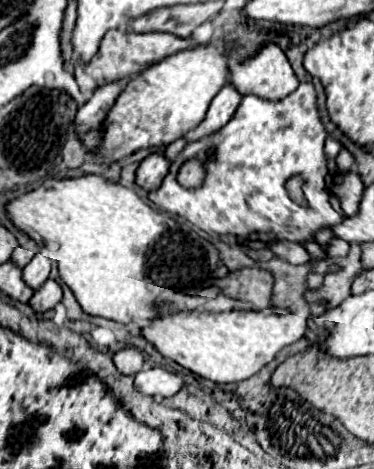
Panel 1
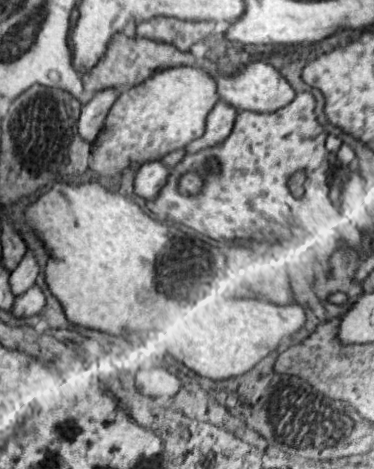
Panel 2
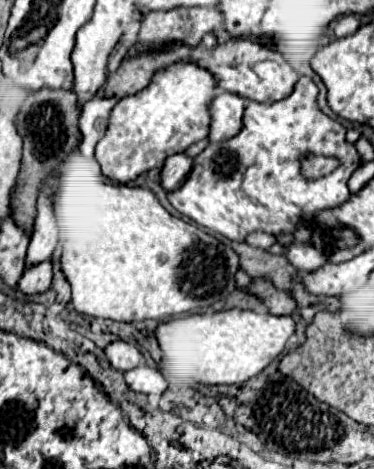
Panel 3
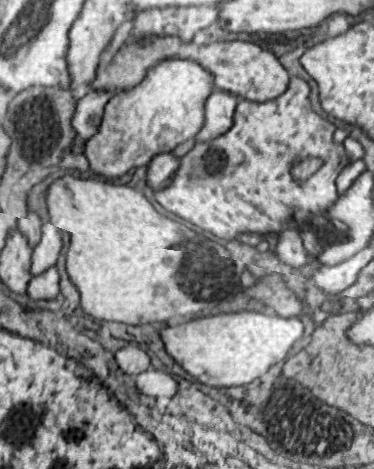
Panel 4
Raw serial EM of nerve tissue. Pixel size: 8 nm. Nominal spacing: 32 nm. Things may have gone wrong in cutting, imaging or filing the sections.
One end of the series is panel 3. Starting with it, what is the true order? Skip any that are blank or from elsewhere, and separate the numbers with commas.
3, 4, 2, 1

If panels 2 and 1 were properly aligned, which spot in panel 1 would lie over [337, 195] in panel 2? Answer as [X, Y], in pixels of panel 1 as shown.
[340, 199]

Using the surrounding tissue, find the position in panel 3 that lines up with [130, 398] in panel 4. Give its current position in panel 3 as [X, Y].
[121, 396]

